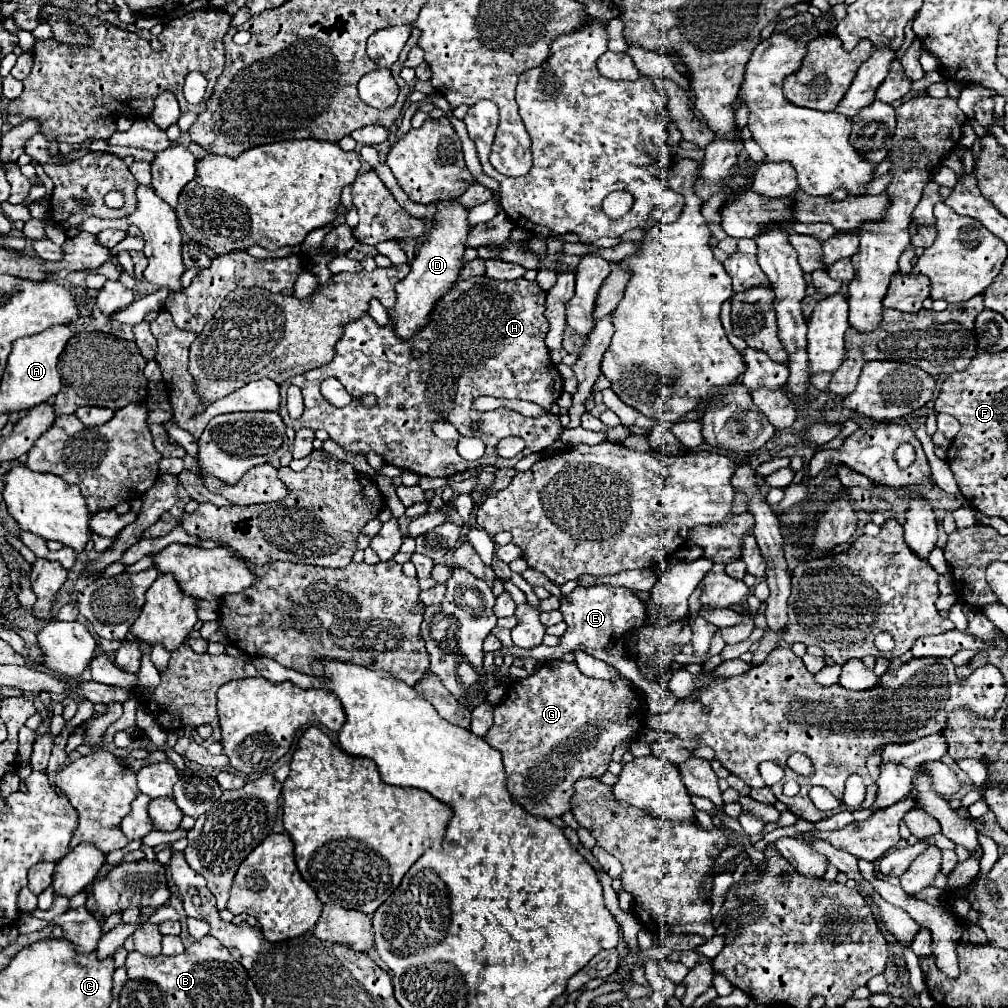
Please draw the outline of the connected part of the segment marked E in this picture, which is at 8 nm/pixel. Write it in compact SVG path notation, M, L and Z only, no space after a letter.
M595 584L595 586L579 586L567 596L561 598L561 608L559 612L563 614L563 620L567 622L567 630L563 634L560 643L555 647L541 644L531 650L519 650L517 646L505 648L497 654L513 654L513 656L533 656L537 660L559 660L563 654L573 652L573 650L583 650L593 658L599 658L613 666L619 674L629 678L633 684L643 693L644 708L647 715L665 714L671 710L677 702L677 698L667 690L663 690L657 682L650 682L641 676L637 670L637 664L629 658L623 642L625 632L639 628L647 620L647 606L637 598L637 594L629 588L621 586L609 586L609 584Z

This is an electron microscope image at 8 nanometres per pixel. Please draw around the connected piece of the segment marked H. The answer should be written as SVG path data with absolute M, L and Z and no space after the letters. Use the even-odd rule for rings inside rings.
M487 276L479 278L469 278L469 280L459 280L451 288L451 294L441 298L435 304L435 310L431 312L431 324L427 330L421 330L415 334L415 338L407 342L399 342L395 338L395 332L391 330L391 324L387 326L377 326L375 320L365 314L363 318L351 322L345 328L345 334L335 346L335 358L331 364L309 370L305 374L293 376L287 382L281 384L281 410L279 416L283 418L285 426L293 428L295 432L301 428L311 428L319 430L323 428L331 440L335 440L343 450L355 452L355 454L367 454L367 452L377 452L387 464L399 466L403 470L421 474L421 476L453 476L457 472L465 472L477 466L489 466L495 464L499 468L513 468L521 458L541 452L549 448L553 442L559 440L561 434L561 422L559 416L553 414L543 414L539 418L525 418L519 412L511 412L507 408L497 408L493 412L473 412L471 404L479 396L495 396L495 398L517 398L517 400L527 400L535 402L541 406L545 412L549 412L551 404L563 394L563 378L557 372L555 364L551 362L549 350L545 346L545 334L549 332L549 322L545 320L545 292L537 286L537 282L527 282L525 278L519 278L515 282L491 282ZM325 378L337 378L345 390L351 394L351 404L345 408L335 408L331 406L319 392L319 386ZM295 384L301 388L303 394L303 416L299 420L293 420L287 412L287 388ZM365 394L373 394L377 398L375 406L363 406L361 398ZM435 420L449 420L455 424L461 436L475 436L481 438L485 444L485 456L467 462L459 456L457 452L457 440L445 442L439 440L431 432L431 424ZM473 420L481 422L481 428L473 432L469 424ZM507 436L521 436L525 440L525 448L515 456L515 458L501 458L495 454L499 438Z

